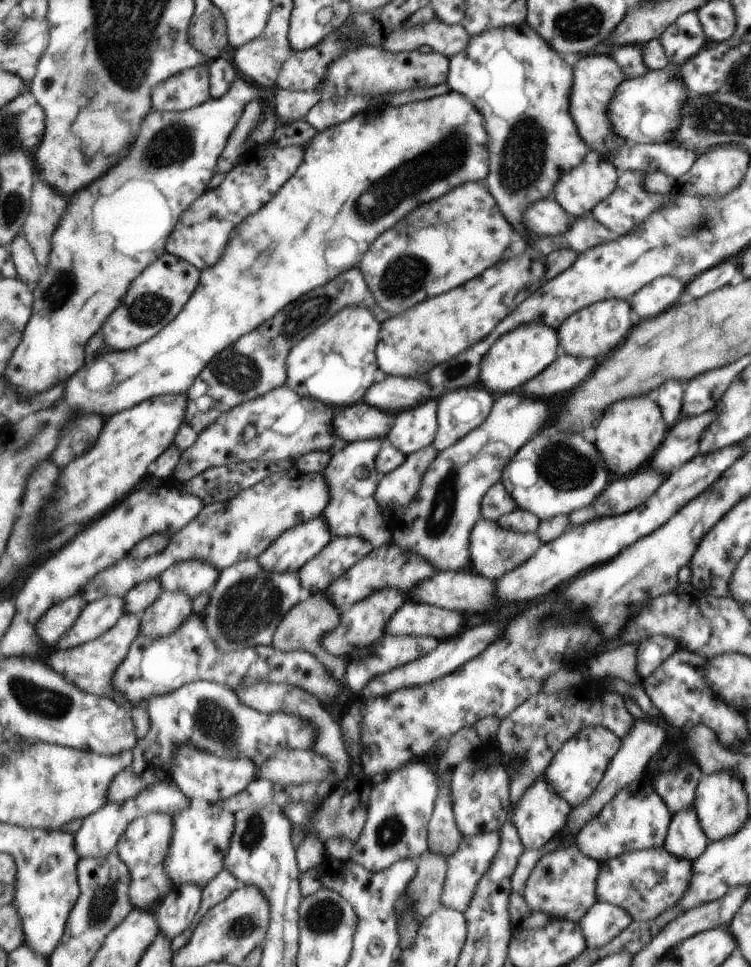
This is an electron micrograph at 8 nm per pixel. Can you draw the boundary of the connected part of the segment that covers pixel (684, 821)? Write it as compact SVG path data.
M693 808L675 813L662 846L675 857L686 861L693 862L701 856L705 847L709 846L709 841Z

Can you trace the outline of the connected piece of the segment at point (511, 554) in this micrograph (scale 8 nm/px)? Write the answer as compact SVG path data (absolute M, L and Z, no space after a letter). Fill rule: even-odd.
M481 518L471 531L470 545L471 570L495 582L515 567L521 566L527 559L533 558L541 542L536 533L511 532L501 528L496 521Z

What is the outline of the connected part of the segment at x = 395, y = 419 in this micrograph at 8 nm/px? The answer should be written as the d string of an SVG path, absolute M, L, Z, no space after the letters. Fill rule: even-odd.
M437 400L392 415L386 439L405 456L429 447L437 434Z

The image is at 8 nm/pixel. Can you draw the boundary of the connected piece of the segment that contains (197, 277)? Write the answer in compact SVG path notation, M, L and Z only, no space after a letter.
M166 252L132 282L123 304L119 305L104 324L101 331L104 332L106 343L114 351L129 351L151 340L175 320L191 300L201 280L200 268L188 260Z

